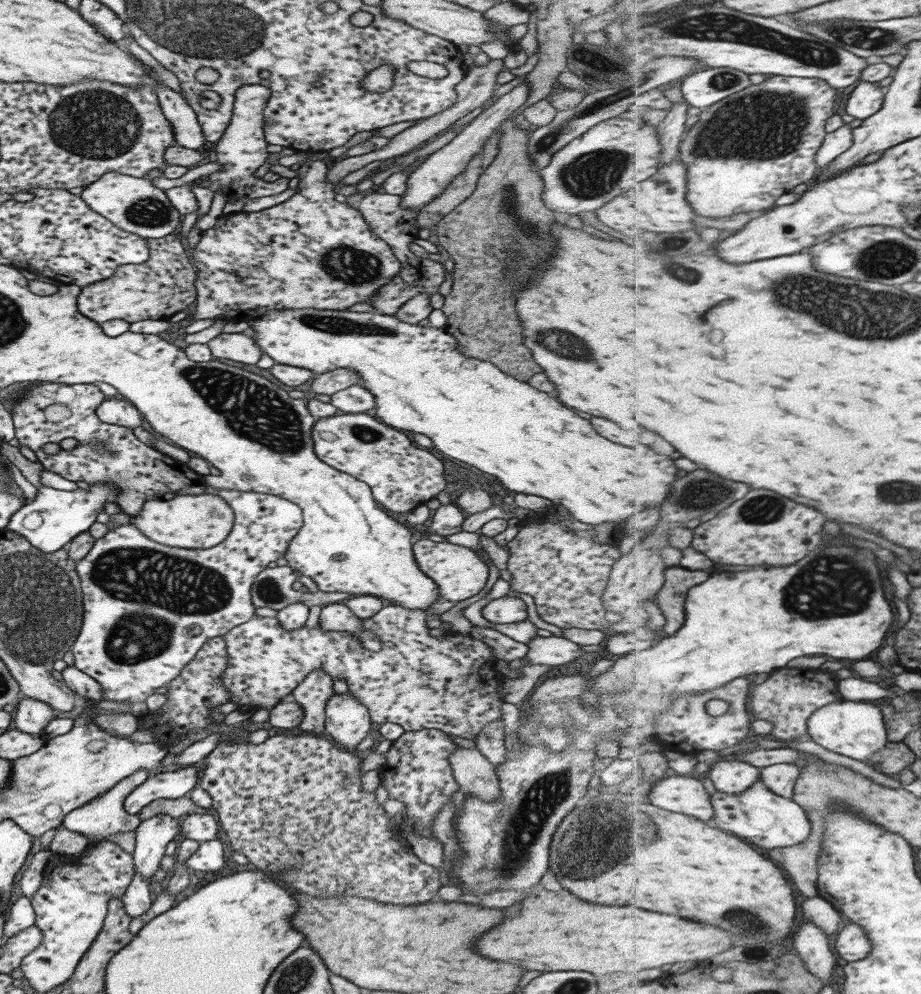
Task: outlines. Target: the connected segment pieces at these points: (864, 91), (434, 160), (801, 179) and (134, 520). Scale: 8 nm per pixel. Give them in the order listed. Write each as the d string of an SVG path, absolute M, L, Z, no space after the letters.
M859 81L848 98L847 114L864 121L883 108L886 93L886 88L878 83Z
M524 80L471 119L470 123L467 123L445 146L431 153L420 166L407 175L405 192L400 196L400 206L419 210L435 200L450 185L450 182L465 170L467 163L476 154L481 153L481 149L500 123L508 118L516 108L526 105L527 93L530 93L530 86L527 86Z
M781 75L768 76L762 83L749 85L747 88L740 90L739 92L731 94L709 106L703 114L701 114L701 120L698 120L694 126L690 129L687 137L680 146L680 157L687 166L687 175L690 182L688 182L687 200L691 203L691 206L696 210L697 215L703 215L706 217L723 218L730 217L734 214L771 210L777 206L777 198L783 196L785 192L797 191L799 192L804 186L807 180L811 181L811 178L817 174L819 170L818 158L819 149L822 148L822 144L825 141L825 136L828 135L825 132L825 124L827 120L835 114L835 96L837 96L837 90L834 86L831 86L826 80L820 78L799 78L799 77L786 77Z
M203 493L175 496L171 500L147 499L143 501L143 508L139 512L128 518L128 523L153 542L177 548L204 549L219 544L227 536L233 524L233 513L223 499Z

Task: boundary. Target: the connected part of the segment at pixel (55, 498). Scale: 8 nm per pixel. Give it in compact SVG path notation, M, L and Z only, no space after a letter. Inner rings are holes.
M109 484L89 485L88 492L83 488L65 492L65 490L39 486L35 498L12 514L5 530L20 534L31 543L31 546L43 552L55 552L75 538L76 534L89 529L95 522L95 516L103 511L103 505L106 502L113 503L115 497L117 497L117 490Z

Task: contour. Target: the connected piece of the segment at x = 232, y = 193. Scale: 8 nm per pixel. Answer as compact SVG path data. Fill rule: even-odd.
M244 84L237 88L234 94L230 123L225 128L220 140L215 143L213 151L216 153L215 162L221 164L221 168L224 171L211 173L209 176L206 176L204 185L213 192L218 189L223 192L227 209L236 209L241 203L249 199L281 194L288 188L288 178L279 178L276 182L269 183L251 175L256 168L259 168L264 163L268 155L267 150L265 150L267 142L265 142L262 129L264 118L262 112L270 98L270 93L269 87L258 84Z

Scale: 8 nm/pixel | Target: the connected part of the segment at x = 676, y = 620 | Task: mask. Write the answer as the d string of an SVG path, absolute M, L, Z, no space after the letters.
M669 567L666 583L657 594L658 605L666 616L662 633L675 635L686 621L686 600L689 591L705 582L713 574L708 570L689 570L685 567Z

